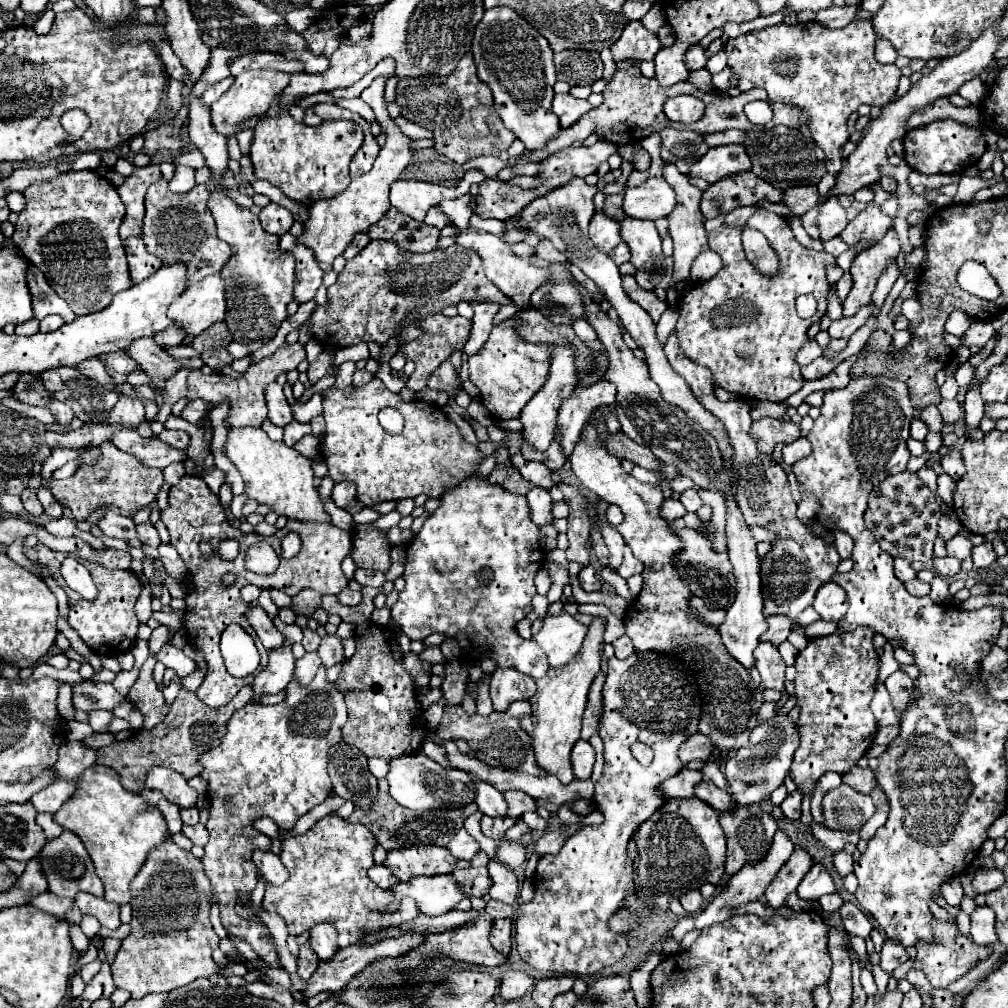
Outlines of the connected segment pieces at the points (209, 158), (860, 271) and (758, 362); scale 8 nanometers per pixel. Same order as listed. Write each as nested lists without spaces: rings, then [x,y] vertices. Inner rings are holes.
[[[200,98],[190,102],[188,112],[189,139],[204,154],[206,166],[214,172],[212,184],[220,184],[222,172],[228,168],[228,138],[219,134],[211,123],[210,108],[200,102]]]
[[[890,228],[880,242],[876,242],[874,246],[870,246],[854,258],[850,268],[854,282],[848,298],[842,304],[844,316],[852,316],[860,306],[870,302],[870,296],[876,288],[880,274],[892,260],[896,260],[898,254],[900,254],[900,240],[896,230]]]
[[[764,208],[756,210],[756,212],[748,218],[748,222],[746,222],[744,226],[740,226],[740,228],[732,228],[732,226],[728,226],[728,224],[722,224],[720,228],[716,228],[714,232],[710,232],[710,234],[708,234],[708,246],[710,246],[710,250],[714,250],[716,254],[720,254],[720,258],[722,258],[722,268],[720,268],[720,272],[718,272],[712,280],[706,280],[706,282],[700,282],[700,284],[692,284],[692,286],[684,292],[684,296],[680,298],[680,302],[678,302],[680,318],[678,318],[678,322],[676,322],[676,336],[678,336],[680,350],[682,350],[692,362],[710,368],[710,370],[712,370],[712,378],[714,378],[714,382],[716,382],[720,388],[730,390],[730,392],[736,392],[740,398],[746,398],[746,400],[748,400],[748,398],[754,398],[754,400],[784,402],[786,398],[790,398],[792,394],[796,394],[796,392],[802,388],[802,384],[804,384],[804,378],[802,378],[802,374],[800,374],[800,366],[796,364],[794,358],[796,358],[796,352],[808,342],[808,334],[806,334],[808,328],[810,328],[814,322],[818,322],[818,320],[826,314],[826,308],[828,308],[828,292],[830,292],[830,284],[828,284],[828,280],[826,280],[826,268],[828,268],[828,266],[834,266],[834,264],[836,264],[836,258],[834,258],[832,254],[828,254],[828,252],[816,252],[816,250],[812,250],[812,248],[802,246],[802,244],[794,238],[794,234],[792,234],[792,230],[790,230],[786,218],[782,218],[782,216],[778,216],[778,214],[770,212],[770,210],[764,210]],[[744,228],[756,228],[756,230],[760,230],[760,232],[768,238],[770,246],[776,250],[776,254],[778,254],[778,258],[780,258],[780,272],[778,272],[778,276],[766,278],[766,276],[762,276],[762,274],[746,260],[744,250],[742,250],[742,242],[740,242],[740,234],[742,234]],[[800,294],[812,294],[812,296],[818,300],[818,310],[816,310],[816,314],[814,314],[812,318],[808,318],[808,320],[796,316],[794,300],[796,300]]]

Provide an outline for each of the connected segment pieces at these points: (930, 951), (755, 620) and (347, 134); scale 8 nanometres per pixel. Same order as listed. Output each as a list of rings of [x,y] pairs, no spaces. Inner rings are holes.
[[[936,920],[934,928],[936,928],[936,936],[940,936],[940,942],[942,942],[942,944],[934,944],[934,946],[932,946],[932,944],[916,944],[918,954],[916,954],[916,958],[914,958],[914,968],[916,968],[916,970],[922,970],[934,988],[948,988],[952,982],[956,982],[956,980],[962,978],[968,970],[972,970],[972,968],[980,962],[980,958],[978,958],[978,954],[974,952],[974,948],[968,944],[968,942],[972,942],[972,940],[966,938],[966,936],[958,930],[958,926]]]
[[[726,498],[726,538],[728,538],[728,556],[734,566],[736,578],[736,598],[734,604],[726,610],[726,620],[718,626],[722,644],[728,654],[736,658],[742,666],[754,666],[754,648],[760,642],[760,636],[766,632],[766,620],[762,614],[762,594],[760,594],[760,556],[756,554],[756,540],[746,526],[738,504],[732,498]]]
[[[274,114],[254,128],[254,140],[250,148],[250,160],[254,164],[256,178],[264,178],[278,186],[288,198],[310,206],[320,196],[334,196],[350,184],[348,164],[356,150],[362,146],[362,128],[350,120],[326,120],[312,128],[294,122],[290,114]]]

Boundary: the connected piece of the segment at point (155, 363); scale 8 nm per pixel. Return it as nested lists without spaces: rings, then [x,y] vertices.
[[[138,338],[124,350],[132,360],[136,360],[138,366],[148,376],[164,376],[170,378],[180,368],[198,370],[204,366],[202,358],[188,358],[188,360],[174,360],[166,354],[164,348],[160,348],[152,338]]]

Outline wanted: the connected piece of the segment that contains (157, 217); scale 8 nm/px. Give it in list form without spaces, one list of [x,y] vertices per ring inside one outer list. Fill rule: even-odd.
[[[160,178],[158,182],[150,184],[148,192],[146,192],[146,218],[144,218],[144,244],[148,248],[150,254],[158,256],[162,260],[162,264],[172,264],[176,260],[184,260],[188,264],[188,280],[196,282],[202,280],[204,276],[212,274],[212,272],[220,272],[222,266],[230,260],[230,248],[226,242],[222,242],[216,236],[216,224],[212,220],[212,212],[208,208],[208,200],[210,200],[212,192],[208,190],[206,184],[198,184],[192,190],[188,190],[186,194],[174,194],[168,188],[168,181]]]

